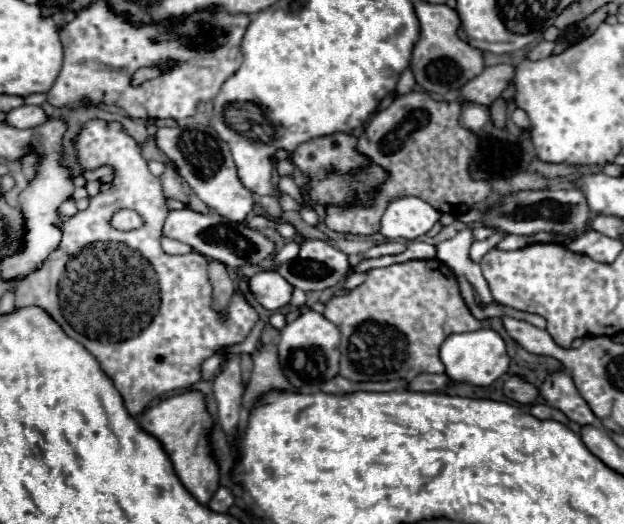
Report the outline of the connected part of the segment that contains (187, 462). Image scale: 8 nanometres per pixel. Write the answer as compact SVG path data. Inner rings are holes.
M184 392L178 396L170 396L158 402L156 406L150 406L138 418L138 424L144 432L152 434L162 444L184 488L200 504L208 504L214 492L218 490L218 466L210 458L210 448L208 448L208 430L212 426L212 418L206 414L204 396L200 392Z

